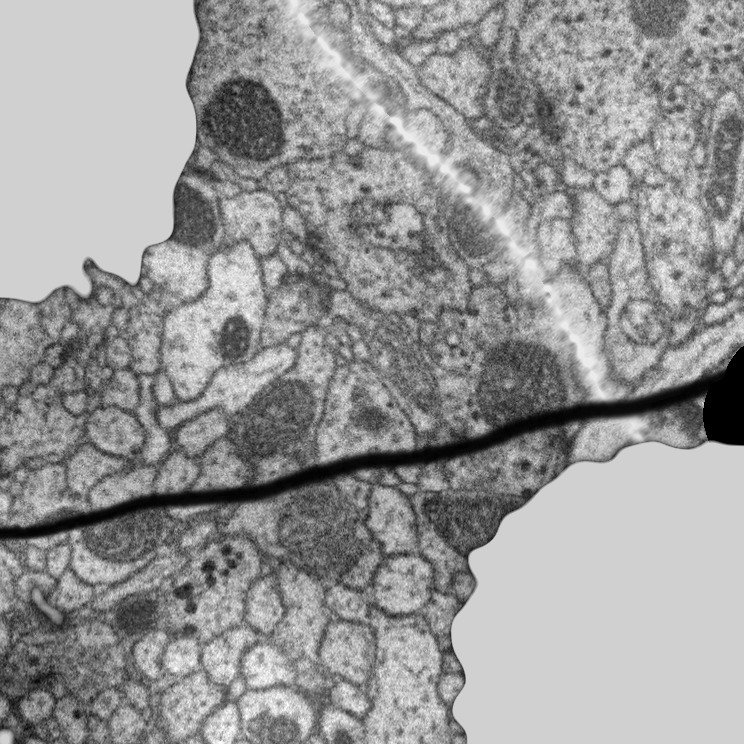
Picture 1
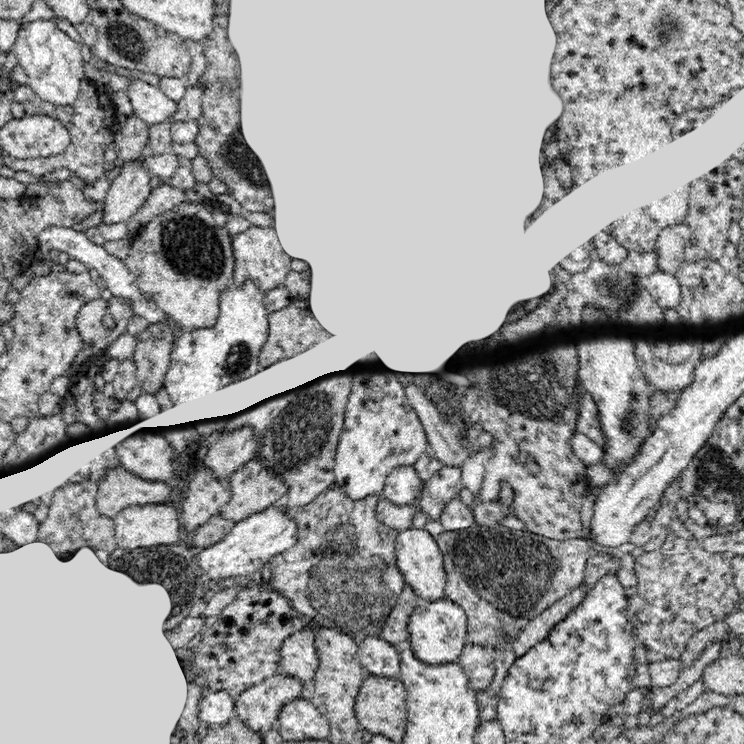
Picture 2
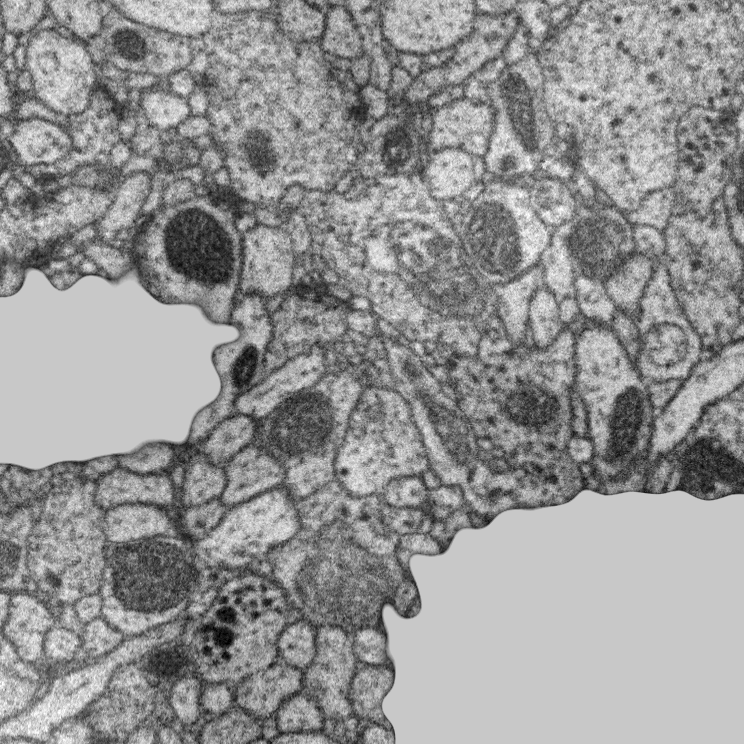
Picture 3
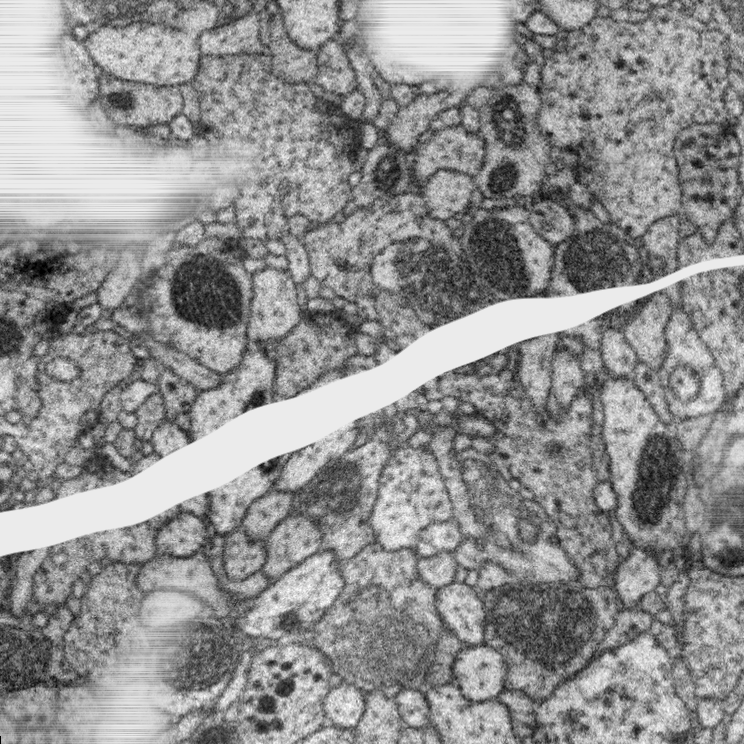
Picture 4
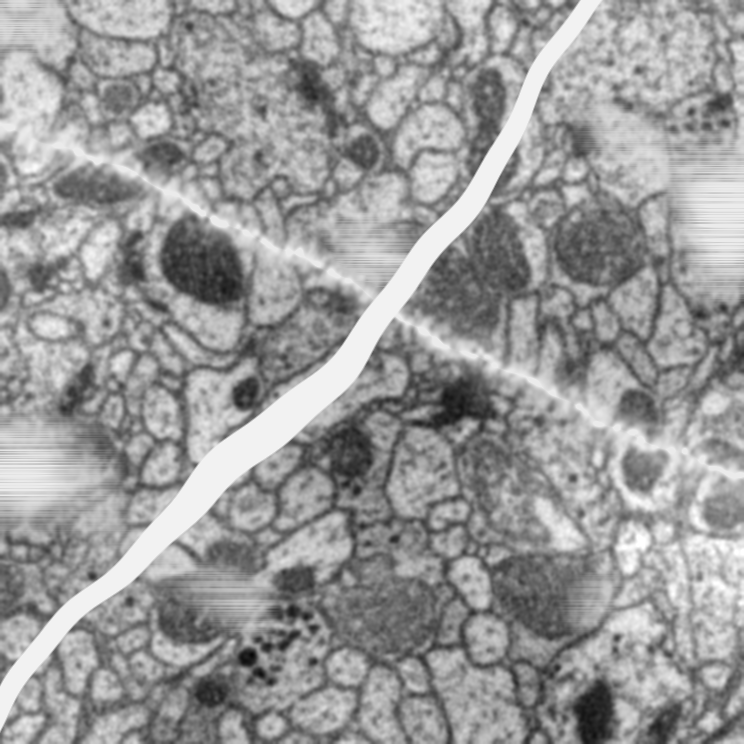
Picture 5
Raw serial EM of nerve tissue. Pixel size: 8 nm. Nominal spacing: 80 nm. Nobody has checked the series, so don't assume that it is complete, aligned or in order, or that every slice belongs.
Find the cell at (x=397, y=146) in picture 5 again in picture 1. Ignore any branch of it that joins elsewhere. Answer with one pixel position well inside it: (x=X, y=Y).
(x=461, y=79)

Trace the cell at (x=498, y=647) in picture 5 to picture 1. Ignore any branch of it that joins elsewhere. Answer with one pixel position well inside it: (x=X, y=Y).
(x=403, y=586)

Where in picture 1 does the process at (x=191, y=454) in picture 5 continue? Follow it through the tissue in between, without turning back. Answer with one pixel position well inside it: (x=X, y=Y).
(x=223, y=328)

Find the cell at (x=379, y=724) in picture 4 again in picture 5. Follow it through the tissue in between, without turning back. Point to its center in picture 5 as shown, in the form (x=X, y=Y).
(x=382, y=692)

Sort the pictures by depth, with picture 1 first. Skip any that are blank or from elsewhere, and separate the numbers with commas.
1, 2, 3, 4, 5

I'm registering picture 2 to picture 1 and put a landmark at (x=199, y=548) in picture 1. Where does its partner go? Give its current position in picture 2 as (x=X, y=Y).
(x=228, y=607)

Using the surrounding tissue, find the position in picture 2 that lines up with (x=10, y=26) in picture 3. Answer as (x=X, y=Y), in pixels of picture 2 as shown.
(x=3, y=17)

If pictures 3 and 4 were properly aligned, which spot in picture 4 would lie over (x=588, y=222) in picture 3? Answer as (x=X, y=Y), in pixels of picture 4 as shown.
(x=591, y=244)

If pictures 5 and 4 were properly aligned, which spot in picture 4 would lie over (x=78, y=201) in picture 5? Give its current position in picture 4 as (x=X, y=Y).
(x=94, y=249)

